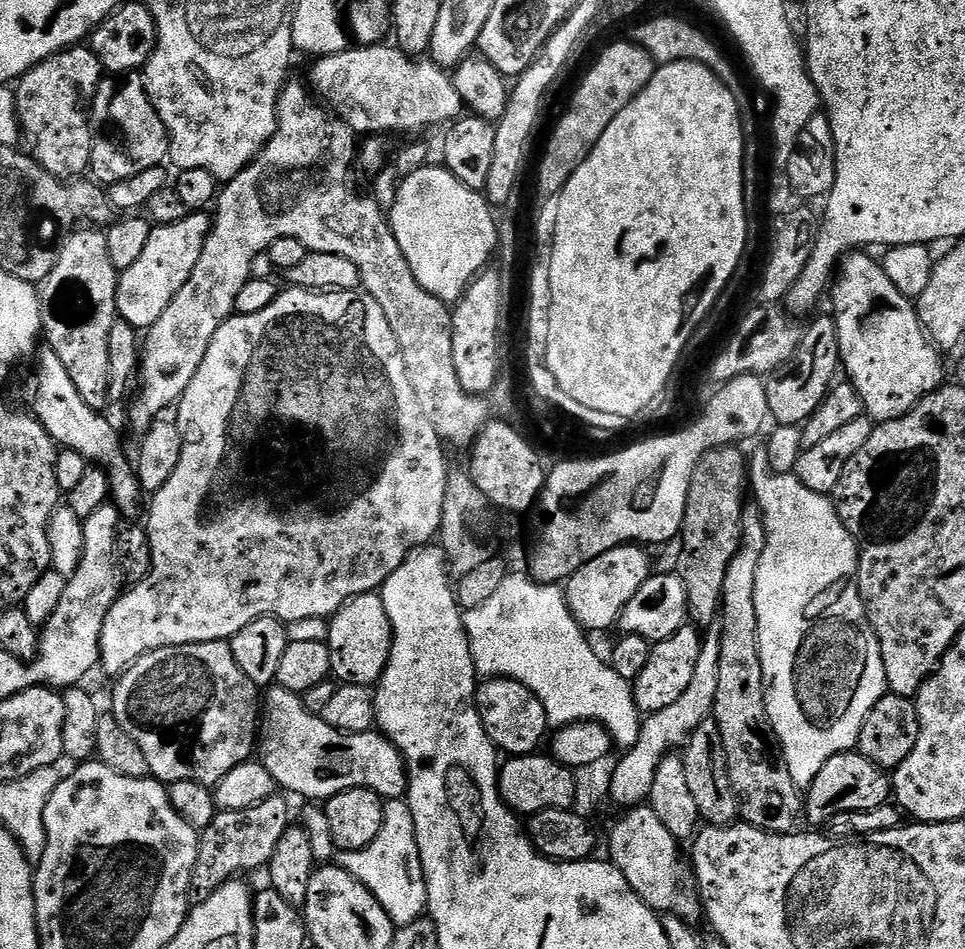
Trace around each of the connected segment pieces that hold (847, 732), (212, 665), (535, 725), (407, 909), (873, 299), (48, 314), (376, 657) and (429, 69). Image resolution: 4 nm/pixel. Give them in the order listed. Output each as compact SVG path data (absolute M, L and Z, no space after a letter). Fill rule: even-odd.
M760 450L750 456L750 488L756 491L754 502L764 517L764 532L766 542L762 550L762 558L758 562L758 574L754 578L754 610L756 611L756 637L758 650L762 662L762 678L764 679L764 708L768 712L770 731L778 745L778 751L788 769L790 778L796 783L797 789L807 790L818 778L818 770L843 752L851 752L856 747L862 722L871 708L888 692L886 670L882 666L882 654L872 628L868 625L868 618L864 614L864 603L860 597L860 588L856 584L856 568L860 564L860 554L857 541L848 533L848 527L836 513L836 505L823 492L815 492L806 486L794 474L771 471L768 467L768 453Z
M229 641L147 652L120 673L115 684L110 714L138 742L151 775L165 785L189 780L214 786L234 766L253 759L261 719L258 686L234 662Z
M488 678L476 685L476 709L478 718L490 738L490 742L501 753L513 756L530 756L537 751L540 743L545 743L550 732L550 725L546 718L546 706L534 695L529 688L522 686L517 680L506 680L503 678Z
M407 799L387 801L384 805L382 828L370 846L357 852L340 852L339 867L352 875L386 910L393 925L403 926L421 919L428 907L428 891L424 881L422 862L416 846L414 820Z
M853 250L843 257L838 264L836 285L831 285L831 315L838 330L838 346L840 347L840 363L847 383L858 390L858 398L864 403L864 415L876 424L885 424L894 418L902 418L922 398L926 398L934 390L945 383L942 353L926 335L926 329L920 323L915 303L903 296L890 278L886 278L886 270L879 259L871 260L864 250Z
M84 226L81 232L67 233L64 245L59 245L56 265L46 278L39 281L36 293L40 303L40 326L47 347L58 354L66 374L82 394L86 406L97 410L109 407L107 374L109 373L110 330L116 315L116 282L118 273L106 251L104 232Z
M379 591L367 592L346 601L336 611L335 616L331 617L326 643L330 650L331 675L341 685L375 686L379 684L392 649L390 618L386 614Z
M388 42L366 44L363 46L350 46L344 52L339 52L333 56L319 57L313 64L316 65L312 68L312 80L310 79L310 84L314 89L315 95L319 97L331 111L335 112L341 120L344 120L345 123L349 124L353 132L357 134L363 134L363 132L368 132L364 134L384 134L380 132L416 132L419 128L430 127L431 124L441 124L441 126L447 125L449 122L455 121L457 117L465 111L464 100L458 94L458 90L454 86L451 75L449 75L445 69L441 68L435 60L431 58L417 58L410 56L408 53L403 52L399 46L392 45L391 48L391 46L388 45Z

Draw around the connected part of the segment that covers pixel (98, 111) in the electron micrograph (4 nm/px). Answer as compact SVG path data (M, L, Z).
M139 71L101 79L90 101L90 123L92 149L88 167L91 179L101 186L134 178L141 170L159 168L165 163L163 160L169 159L168 131L146 94Z

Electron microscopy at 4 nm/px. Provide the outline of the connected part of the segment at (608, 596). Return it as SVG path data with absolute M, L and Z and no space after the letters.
M629 542L620 548L606 550L606 554L598 554L598 558L586 562L586 566L568 577L564 588L564 601L585 633L604 632L617 625L626 602L630 602L630 598L638 594L642 582L649 578L648 556L644 552L647 551L643 547Z

